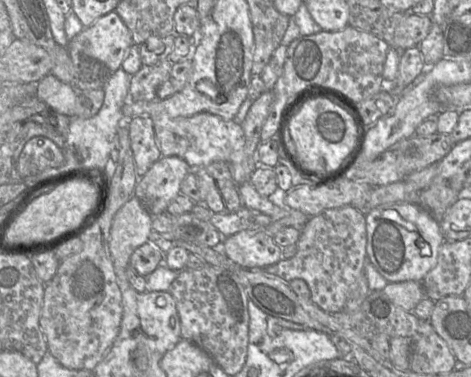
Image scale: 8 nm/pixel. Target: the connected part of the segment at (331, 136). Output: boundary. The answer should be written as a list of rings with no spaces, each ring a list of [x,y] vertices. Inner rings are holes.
[[[314,98],[305,102],[288,121],[288,134],[295,148],[295,160],[303,168],[321,174],[332,172],[346,158],[356,139],[352,116],[327,98]]]

